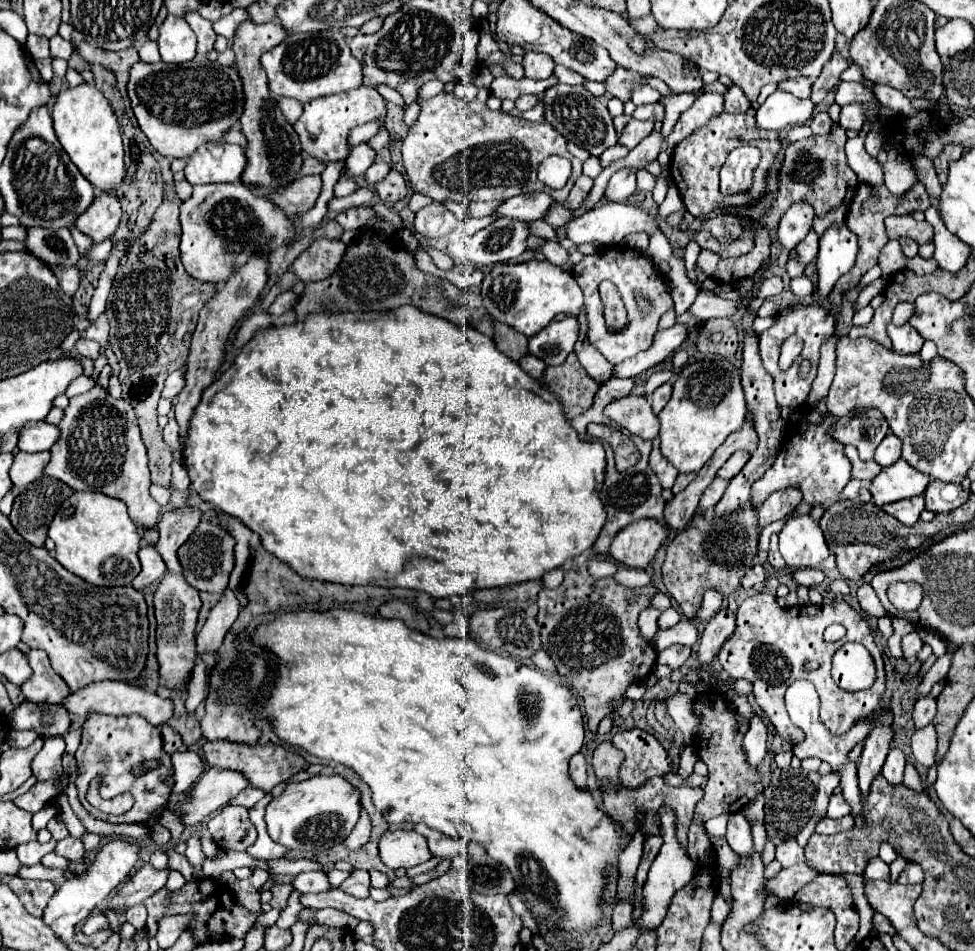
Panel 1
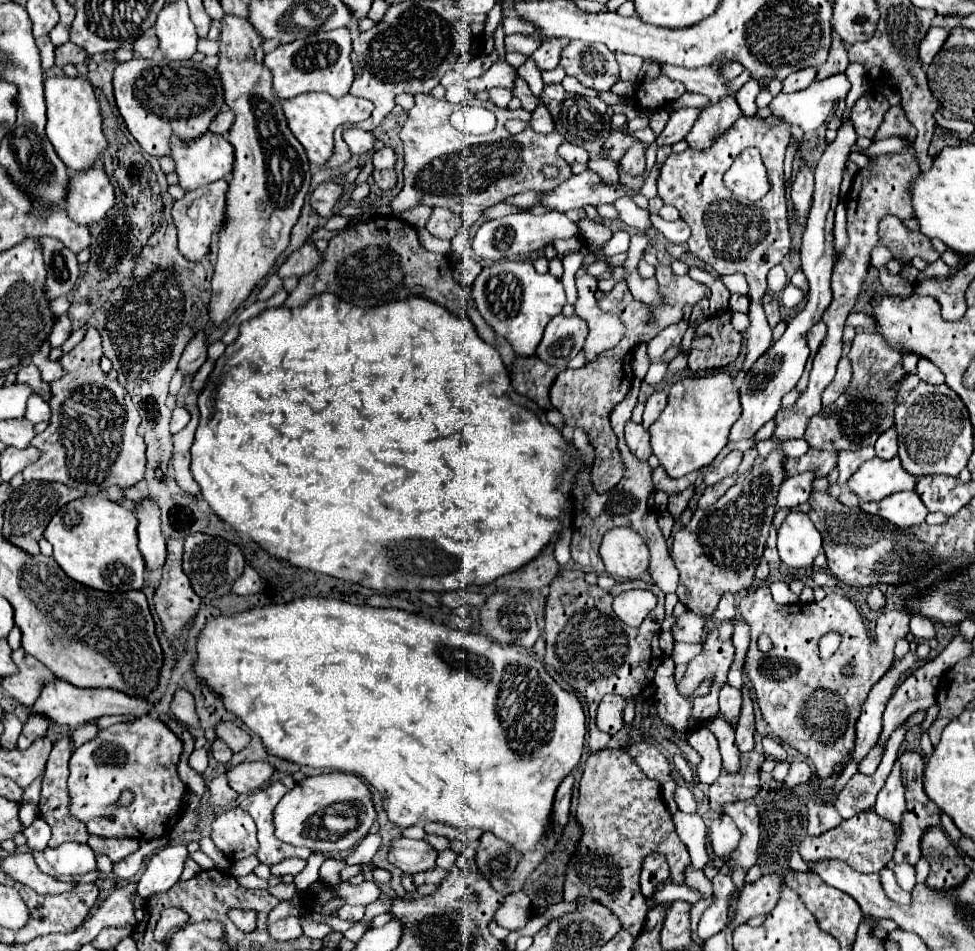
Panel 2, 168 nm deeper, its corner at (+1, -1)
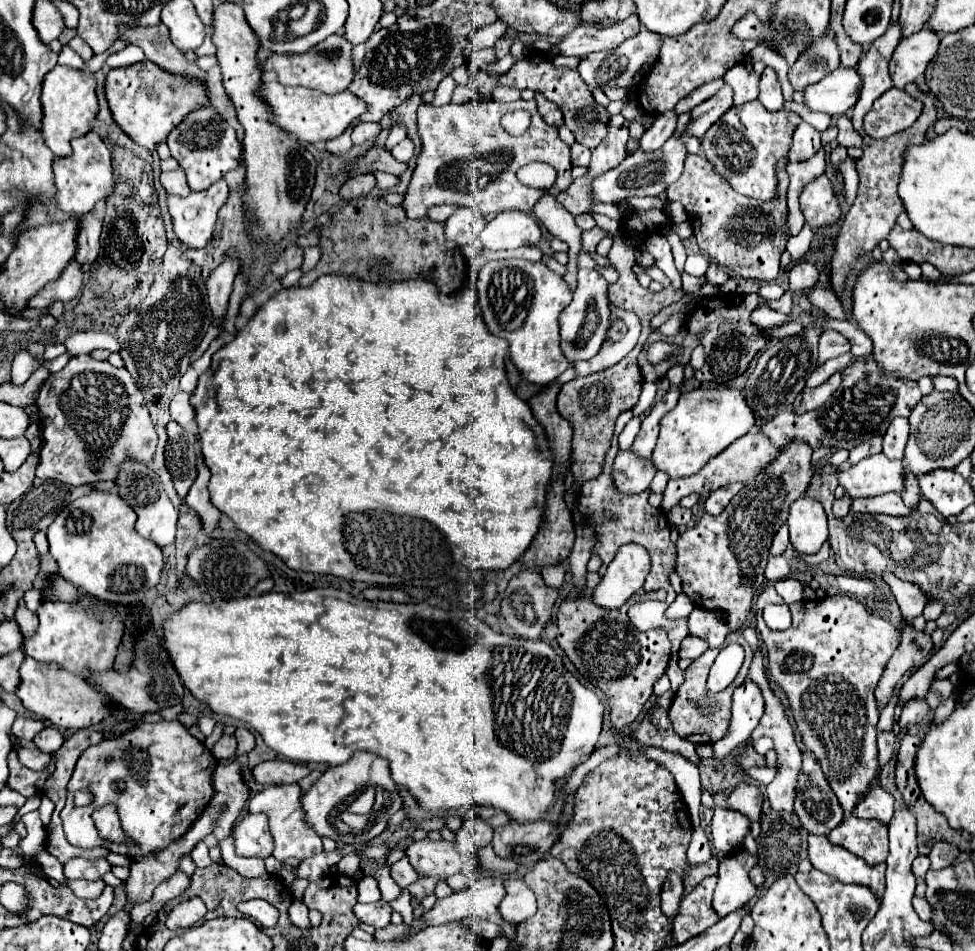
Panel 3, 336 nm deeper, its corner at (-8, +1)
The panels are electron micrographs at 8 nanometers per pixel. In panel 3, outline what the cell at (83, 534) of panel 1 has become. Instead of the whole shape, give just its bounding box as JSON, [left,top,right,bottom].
[47,491,163,603]

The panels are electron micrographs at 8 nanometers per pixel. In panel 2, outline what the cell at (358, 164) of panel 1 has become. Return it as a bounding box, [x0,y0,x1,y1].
[342,127,374,155]

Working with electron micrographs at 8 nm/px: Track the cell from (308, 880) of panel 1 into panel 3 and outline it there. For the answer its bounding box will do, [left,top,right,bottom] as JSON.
[357,877,381,903]

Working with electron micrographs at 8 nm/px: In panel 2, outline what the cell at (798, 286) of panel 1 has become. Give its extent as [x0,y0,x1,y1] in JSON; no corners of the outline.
[780,283,804,309]

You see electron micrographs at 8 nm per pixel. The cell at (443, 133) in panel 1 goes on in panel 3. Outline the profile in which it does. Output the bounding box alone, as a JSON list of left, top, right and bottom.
[401,99,573,219]

